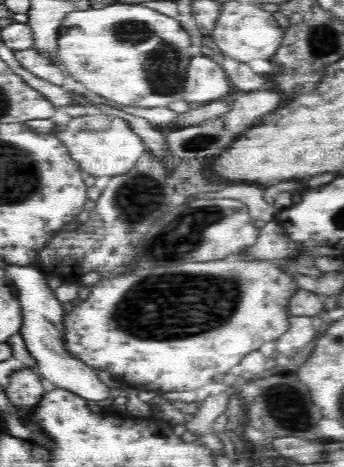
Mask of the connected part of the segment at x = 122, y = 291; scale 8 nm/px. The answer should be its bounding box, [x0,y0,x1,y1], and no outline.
[63,256,299,391]

